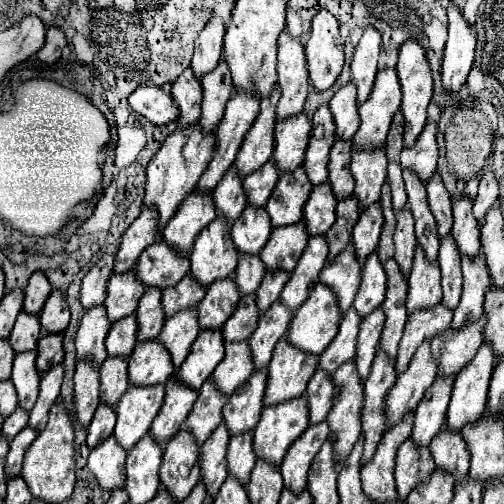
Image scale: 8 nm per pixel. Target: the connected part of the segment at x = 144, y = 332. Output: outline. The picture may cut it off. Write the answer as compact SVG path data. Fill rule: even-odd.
M144 292L136 308L136 322L138 322L138 342L154 340L164 326L164 310L160 308L160 292Z

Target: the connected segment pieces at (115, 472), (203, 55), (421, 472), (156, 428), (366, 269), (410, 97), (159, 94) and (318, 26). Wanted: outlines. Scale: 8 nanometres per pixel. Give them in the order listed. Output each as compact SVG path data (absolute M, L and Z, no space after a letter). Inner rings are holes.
M112 436L90 452L88 470L96 476L104 492L114 492L118 488L124 488L124 460L126 454L116 444L116 440L112 440Z
M212 16L208 26L196 38L196 48L192 56L192 72L196 78L212 72L222 54L222 40L224 40L224 22L218 16Z
M406 440L400 448L398 448L398 456L396 456L396 488L398 488L398 496L402 500L408 498L408 494L422 484L424 480L430 478L430 474L434 472L432 468L432 458L430 452L416 452L416 448L412 448L412 440Z
M172 378L166 382L164 404L150 428L150 436L158 444L166 444L170 438L174 438L180 432L180 426L184 424L198 396L198 392L192 392L190 388L180 388L180 384L170 384L170 382Z
M374 252L366 258L366 262L362 266L362 284L354 298L354 308L360 318L366 318L372 310L380 308L380 304L384 300L384 288L386 288L384 268Z
M404 42L396 66L402 86L402 114L404 114L404 146L414 146L426 124L426 108L432 96L430 66L424 48L418 42Z
M140 86L128 96L128 104L156 126L172 124L176 118L176 104L172 104L172 96L158 86Z
M320 10L310 28L310 40L306 44L306 62L312 88L316 92L328 90L340 76L344 64L344 50L338 34L338 20L328 12Z

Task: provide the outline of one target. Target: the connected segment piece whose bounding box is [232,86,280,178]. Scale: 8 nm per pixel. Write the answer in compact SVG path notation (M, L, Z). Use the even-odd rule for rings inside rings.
M276 86L274 96L268 96L268 100L260 102L260 114L254 120L254 124L250 126L250 130L246 132L244 142L232 164L240 178L246 178L248 174L262 168L272 156L272 132L274 132L274 124L276 124L278 98L280 98L280 88Z

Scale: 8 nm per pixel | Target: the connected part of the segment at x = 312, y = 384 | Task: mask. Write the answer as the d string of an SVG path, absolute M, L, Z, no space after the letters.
M316 370L316 374L308 382L306 400L310 412L310 426L320 424L328 414L328 408L332 408L332 376Z

